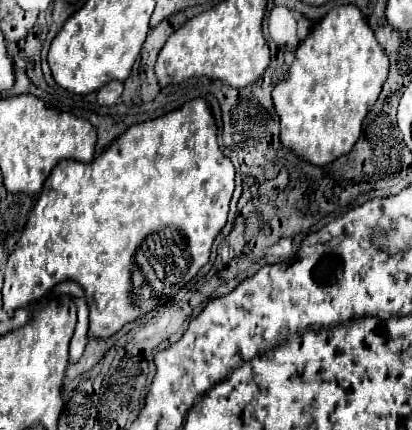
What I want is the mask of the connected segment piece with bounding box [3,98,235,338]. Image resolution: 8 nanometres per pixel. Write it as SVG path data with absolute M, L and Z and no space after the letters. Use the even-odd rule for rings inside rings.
M195 98L187 104L183 104L181 108L149 120L149 122L141 122L131 126L123 136L119 136L99 158L95 158L91 164L81 164L81 162L73 162L73 160L61 160L53 172L49 174L49 178L45 180L43 192L37 200L37 204L31 210L31 216L25 224L25 230L15 246L15 250L11 252L7 266L5 266L5 284L3 284L3 308L5 310L17 310L23 308L35 300L39 300L43 294L47 294L57 282L63 280L75 280L79 278L81 288L87 294L87 304L89 304L89 336L91 338L109 338L113 334L117 334L125 324L141 318L143 314L149 312L149 302L155 304L163 304L167 302L173 294L177 294L209 260L209 252L213 246L213 240L217 238L217 234L223 230L225 222L227 222L227 214L229 214L229 202L233 196L233 188L235 188L235 172L233 172L233 164L227 156L223 156L219 144L217 144L217 126L215 120L211 116L211 110L207 106L207 102L203 98Z

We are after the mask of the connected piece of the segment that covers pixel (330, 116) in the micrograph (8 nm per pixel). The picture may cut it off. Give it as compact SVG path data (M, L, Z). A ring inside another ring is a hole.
M355 4L329 10L299 44L287 80L275 86L273 102L281 118L281 142L315 166L347 154L361 134L363 118L375 104L389 74L389 58Z

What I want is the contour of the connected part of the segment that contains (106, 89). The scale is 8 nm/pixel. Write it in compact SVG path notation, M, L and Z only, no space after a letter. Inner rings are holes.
M109 82L97 92L97 102L103 106L111 106L119 100L121 92L123 92L123 82Z

